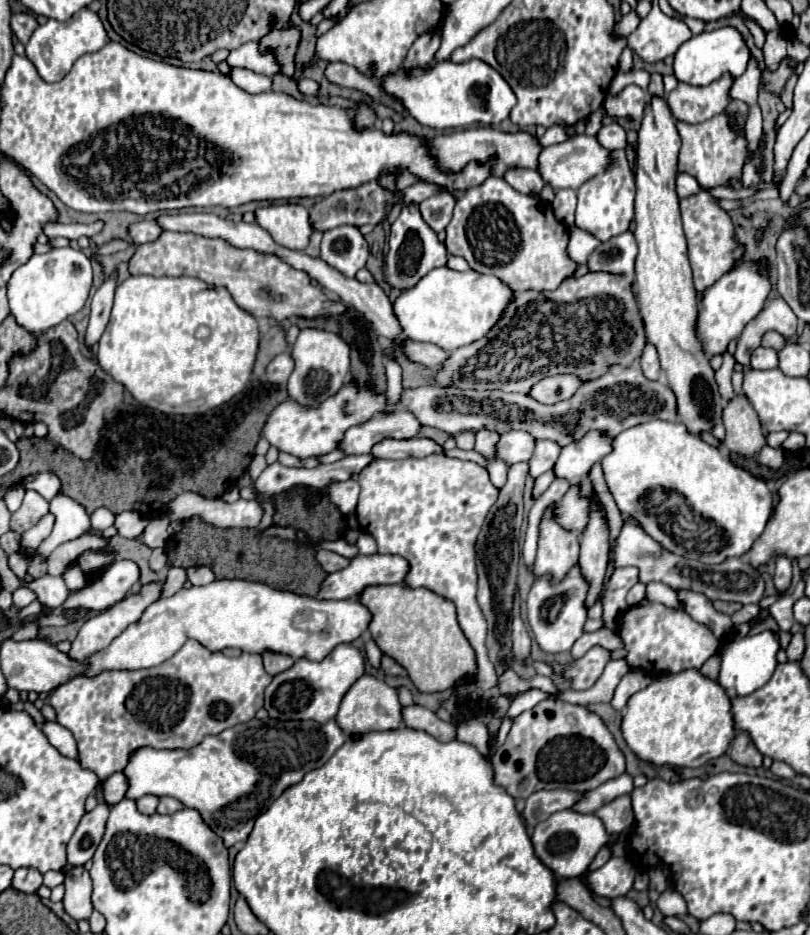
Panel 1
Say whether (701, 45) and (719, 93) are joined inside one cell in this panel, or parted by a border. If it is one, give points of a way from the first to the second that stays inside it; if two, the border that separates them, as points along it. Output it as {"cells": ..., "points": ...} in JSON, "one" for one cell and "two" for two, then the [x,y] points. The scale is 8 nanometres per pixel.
{"cells":"two","points":[[679,83],[684,82],[685,84],[691,84],[691,86],[708,86],[711,82],[722,79],[724,75],[731,75],[732,79],[734,79]]}

